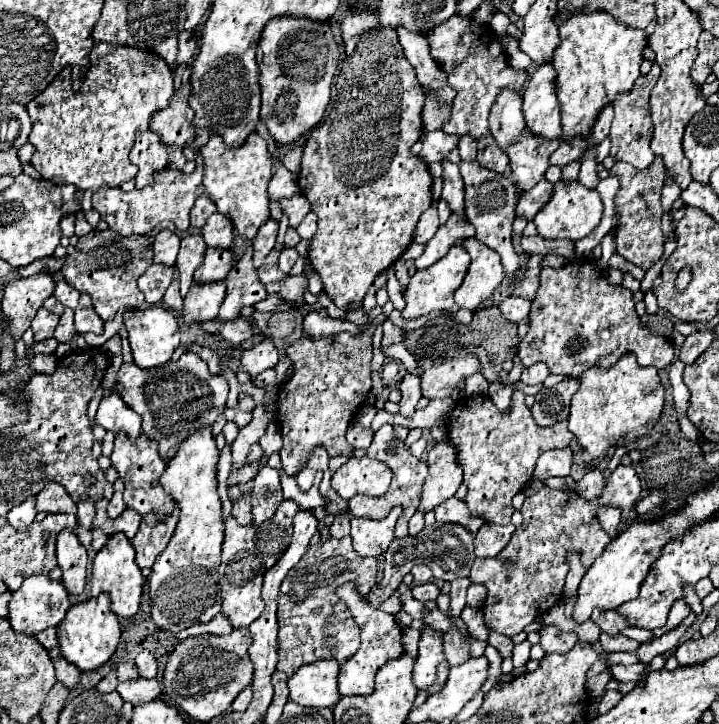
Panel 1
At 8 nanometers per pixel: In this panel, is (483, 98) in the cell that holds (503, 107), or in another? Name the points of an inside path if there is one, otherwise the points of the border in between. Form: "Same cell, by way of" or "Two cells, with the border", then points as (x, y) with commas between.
Two cells, with the border (506, 151), (497, 145), (490, 132), (490, 110), (502, 90), (514, 89), (520, 91)

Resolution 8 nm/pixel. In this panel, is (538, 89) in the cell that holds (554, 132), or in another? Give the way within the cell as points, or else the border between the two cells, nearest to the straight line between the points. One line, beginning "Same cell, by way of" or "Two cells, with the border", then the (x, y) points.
Same cell, by way of (543, 111)

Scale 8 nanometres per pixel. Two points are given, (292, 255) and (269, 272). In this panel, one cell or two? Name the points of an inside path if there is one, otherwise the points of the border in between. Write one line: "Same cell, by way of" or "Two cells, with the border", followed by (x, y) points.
Two cells, with the border (285, 248), (281, 251), (278, 260), (278, 268), (285, 275), (287, 275)

